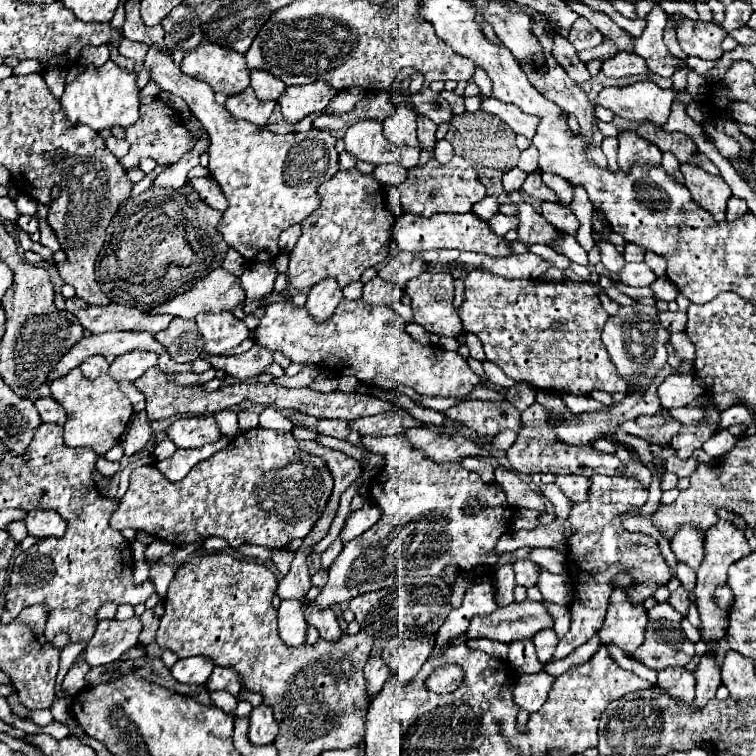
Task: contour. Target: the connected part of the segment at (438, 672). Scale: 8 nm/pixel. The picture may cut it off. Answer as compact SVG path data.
M446 663L446 665L436 667L436 669L428 675L426 687L428 687L428 691L432 691L432 693L444 695L444 693L456 691L458 685L462 683L462 679L464 679L462 667L456 665L456 663Z

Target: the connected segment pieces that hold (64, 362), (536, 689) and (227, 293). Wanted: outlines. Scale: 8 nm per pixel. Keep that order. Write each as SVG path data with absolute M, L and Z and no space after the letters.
M116 331L116 333L102 333L102 335L90 335L90 337L82 337L58 363L56 367L48 373L48 381L52 383L60 377L66 377L72 369L76 369L78 365L84 363L84 359L92 357L92 355L124 355L126 351L136 351L136 349L148 349L154 353L164 353L164 347L160 343L154 341L154 337L150 333L124 333L124 331Z
M546 671L534 673L534 675L518 675L518 681L512 691L514 703L520 707L516 718L517 729L524 733L528 719L532 713L536 713L548 697L548 691L554 683L554 677Z
M218 267L186 293L174 295L148 309L148 315L168 313L182 319L194 319L202 311L232 311L240 303L246 303L246 293L240 287L238 277Z

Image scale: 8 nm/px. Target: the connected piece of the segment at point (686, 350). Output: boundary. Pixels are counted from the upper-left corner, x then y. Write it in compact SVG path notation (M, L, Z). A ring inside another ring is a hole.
M672 333L672 347L674 347L676 355L682 359L682 367L678 369L678 373L690 371L690 361L694 361L694 345L692 345L692 341L684 333Z

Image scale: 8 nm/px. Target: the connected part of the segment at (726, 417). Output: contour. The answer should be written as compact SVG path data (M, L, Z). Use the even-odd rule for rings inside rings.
M736 405L736 409L726 409L726 411L720 413L718 427L728 429L730 425L748 425L748 427L752 427L754 421L752 421L752 417L748 417L748 409L740 409L740 405Z

